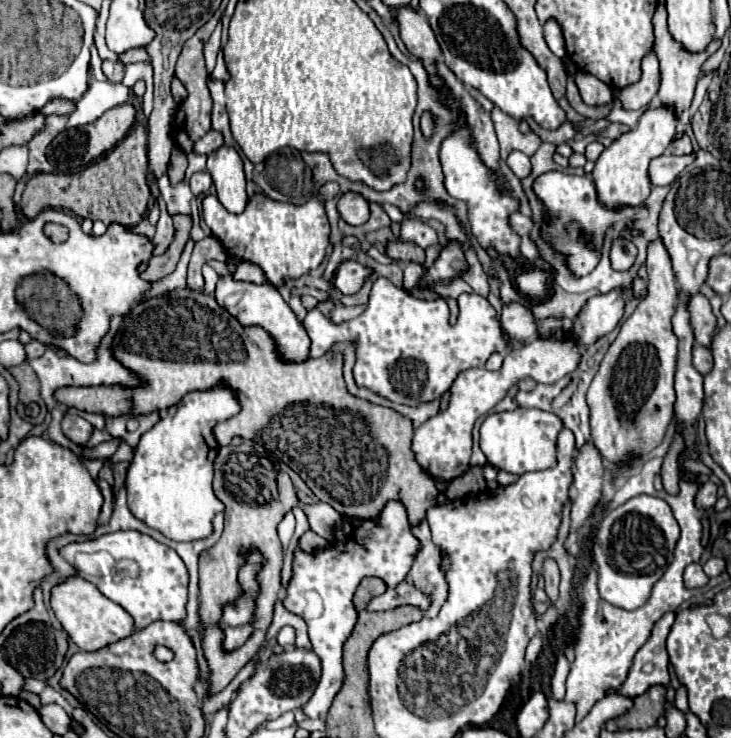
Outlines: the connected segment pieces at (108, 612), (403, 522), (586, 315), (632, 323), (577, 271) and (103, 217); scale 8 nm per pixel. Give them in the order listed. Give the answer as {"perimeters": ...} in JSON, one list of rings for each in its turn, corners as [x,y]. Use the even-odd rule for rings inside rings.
{"perimeters":[[[[71,578],[57,588],[53,588],[51,596],[51,608],[61,622],[63,630],[69,634],[69,638],[85,652],[97,652],[113,642],[119,642],[135,632],[133,618],[127,610],[123,610],[119,604],[111,602],[107,596],[103,596],[97,586],[83,578]]],[[[389,500],[377,518],[349,518],[349,522],[343,522],[343,526],[333,530],[333,534],[335,542],[325,548],[317,548],[313,552],[297,548],[293,552],[293,576],[287,582],[283,596],[283,606],[307,622],[309,640],[323,664],[323,676],[315,694],[303,706],[307,718],[325,718],[339,688],[343,686],[345,676],[341,648],[357,622],[353,594],[361,580],[365,576],[377,576],[387,584],[387,588],[397,588],[397,584],[401,584],[409,574],[421,550],[421,542],[411,532],[407,510],[401,500]]],[[[633,288],[613,290],[613,294],[597,294],[587,300],[585,308],[571,318],[547,318],[539,322],[539,334],[549,336],[553,330],[573,332],[581,346],[593,344],[601,336],[609,334],[623,318],[625,304],[631,300]]],[[[661,240],[649,244],[647,282],[647,296],[621,326],[617,340],[607,350],[599,372],[587,390],[591,440],[609,462],[623,462],[629,456],[647,454],[661,442],[667,424],[673,420],[677,336],[673,334],[671,318],[677,306],[677,288],[671,260]]],[[[559,170],[545,172],[535,178],[533,182],[535,196],[545,206],[545,222],[541,226],[541,238],[557,252],[563,254],[565,264],[573,276],[585,276],[593,266],[597,266],[597,258],[601,258],[601,246],[607,228],[615,226],[617,222],[629,220],[637,210],[645,206],[625,206],[625,210],[609,210],[601,206],[597,198],[597,190],[589,176],[573,176]]],[[[135,126],[109,154],[79,174],[35,174],[23,192],[23,214],[27,218],[35,218],[43,208],[63,208],[77,214],[79,218],[135,226],[143,218],[151,196],[147,184],[145,142],[147,134],[143,126]]]]}

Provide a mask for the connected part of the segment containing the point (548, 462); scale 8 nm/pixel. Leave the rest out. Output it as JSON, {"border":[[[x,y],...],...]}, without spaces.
{"border":[[[515,408],[513,412],[489,414],[481,424],[481,450],[489,464],[513,474],[525,474],[531,470],[547,470],[557,466],[557,436],[563,430],[563,422],[557,414],[537,408]]]}

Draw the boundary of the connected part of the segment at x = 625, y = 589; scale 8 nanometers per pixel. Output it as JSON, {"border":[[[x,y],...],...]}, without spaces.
{"border":[[[641,494],[611,510],[601,522],[593,544],[593,560],[599,566],[601,596],[609,604],[625,610],[635,610],[645,604],[651,594],[651,586],[661,578],[665,566],[673,560],[673,548],[677,538],[677,520],[673,518],[669,504],[661,498]]]}

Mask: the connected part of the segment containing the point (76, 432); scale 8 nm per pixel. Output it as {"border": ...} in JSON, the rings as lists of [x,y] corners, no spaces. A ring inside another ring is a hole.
{"border":[[[66,414],[63,418],[63,434],[77,444],[85,444],[93,430],[93,426],[78,415]]]}

